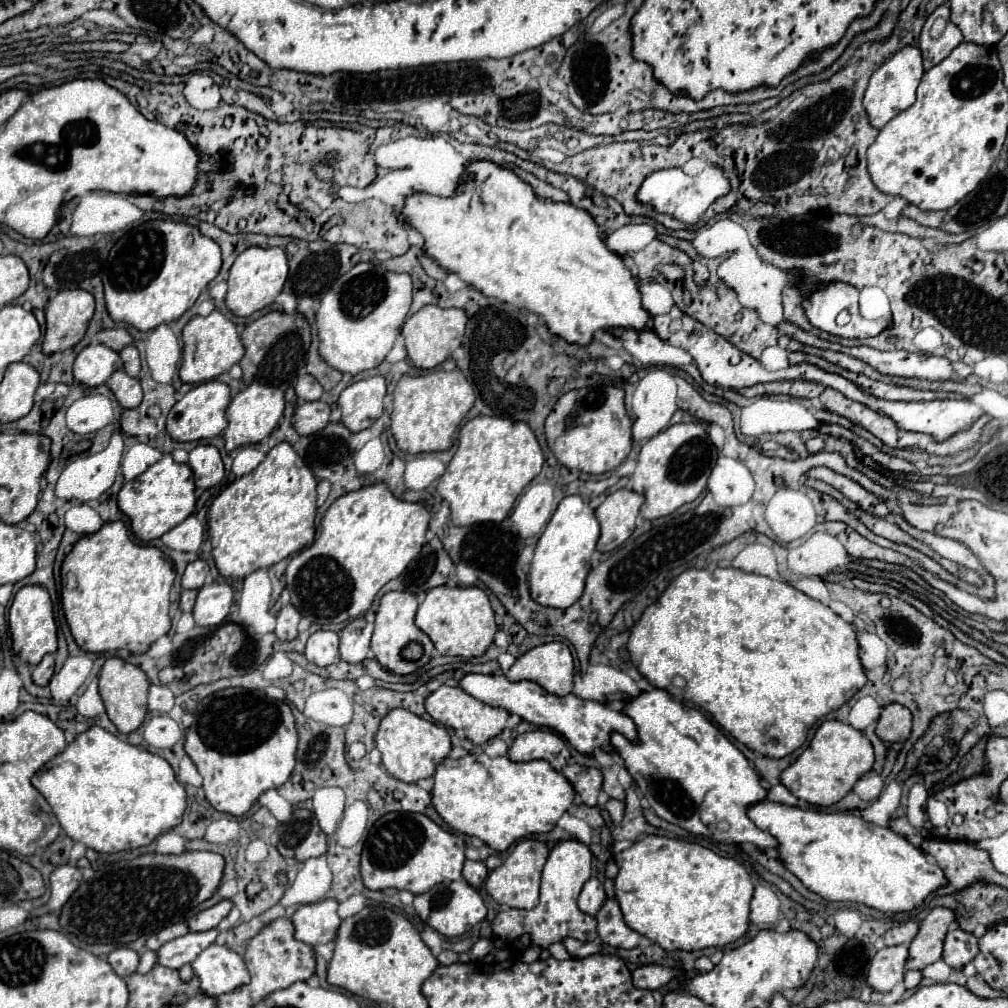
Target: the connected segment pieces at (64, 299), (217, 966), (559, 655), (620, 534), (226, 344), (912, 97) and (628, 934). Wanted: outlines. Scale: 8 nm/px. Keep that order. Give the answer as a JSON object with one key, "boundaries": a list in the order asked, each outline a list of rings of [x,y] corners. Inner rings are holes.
{"boundaries":[[[[84,289],[60,291],[46,305],[46,335],[42,351],[46,355],[74,347],[86,333],[94,315],[94,297]]],[[[210,945],[192,963],[194,975],[200,981],[200,989],[206,995],[228,993],[248,983],[248,971],[242,955],[228,949],[226,945]]],[[[544,643],[518,657],[506,677],[510,681],[534,681],[552,695],[568,695],[572,693],[574,659],[568,645]]],[[[618,489],[604,499],[596,509],[596,517],[600,521],[600,539],[596,549],[600,553],[616,549],[632,535],[642,503],[644,495],[630,489]]],[[[214,309],[206,317],[200,315],[192,317],[182,331],[182,339],[184,339],[184,355],[182,355],[180,379],[184,383],[210,381],[226,373],[234,363],[238,363],[244,357],[244,345],[238,337],[236,325],[228,317],[224,317],[218,309]]],[[[904,45],[894,55],[890,55],[870,77],[870,83],[864,95],[864,107],[870,117],[870,125],[876,129],[882,129],[892,117],[896,117],[900,111],[908,109],[916,101],[916,89],[920,85],[920,79],[924,75],[922,67],[922,53],[916,45]]],[[[614,897],[606,899],[596,919],[598,919],[598,935],[606,945],[622,949],[634,949],[638,945],[642,935],[624,923],[620,905]]]]}

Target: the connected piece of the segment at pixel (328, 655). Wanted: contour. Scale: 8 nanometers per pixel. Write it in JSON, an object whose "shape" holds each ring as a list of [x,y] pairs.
{"shape":[[[316,631],[306,643],[306,659],[316,665],[330,665],[338,657],[338,633],[334,631]]]}

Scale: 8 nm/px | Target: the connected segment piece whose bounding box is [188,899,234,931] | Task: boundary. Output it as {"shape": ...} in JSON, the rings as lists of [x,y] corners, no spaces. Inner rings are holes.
{"shape":[[[224,899],[224,901],[216,903],[216,905],[212,905],[210,909],[204,909],[204,911],[200,911],[200,913],[196,913],[194,917],[188,919],[190,931],[208,931],[208,929],[216,927],[216,925],[230,913],[232,907],[234,907],[232,901]]]}

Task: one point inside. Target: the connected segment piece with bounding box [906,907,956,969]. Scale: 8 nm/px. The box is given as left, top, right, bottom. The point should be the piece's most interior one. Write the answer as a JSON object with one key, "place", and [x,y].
{"place":[926,948]}

